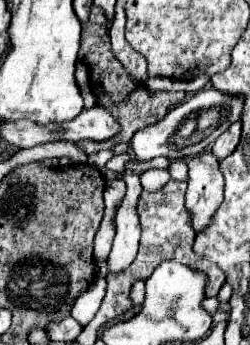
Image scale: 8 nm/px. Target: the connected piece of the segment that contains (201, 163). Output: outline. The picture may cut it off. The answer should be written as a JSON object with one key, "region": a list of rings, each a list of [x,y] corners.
{"region":[[[212,152],[194,156],[188,162],[188,170],[190,178],[186,192],[186,210],[190,212],[192,228],[198,234],[212,224],[214,212],[222,204],[224,178],[218,168],[218,160],[212,156]]]}

